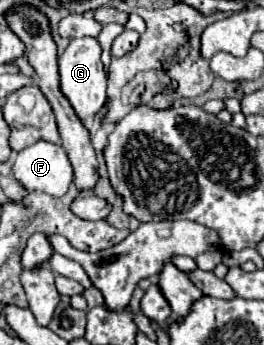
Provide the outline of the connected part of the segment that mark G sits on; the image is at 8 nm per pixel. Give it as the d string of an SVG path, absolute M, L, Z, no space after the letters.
M80 37L80 39L70 39L70 45L66 51L58 57L58 67L60 67L60 91L64 97L70 101L72 109L76 115L84 121L86 117L94 117L96 111L106 101L106 75L102 69L100 61L100 45L94 37Z

